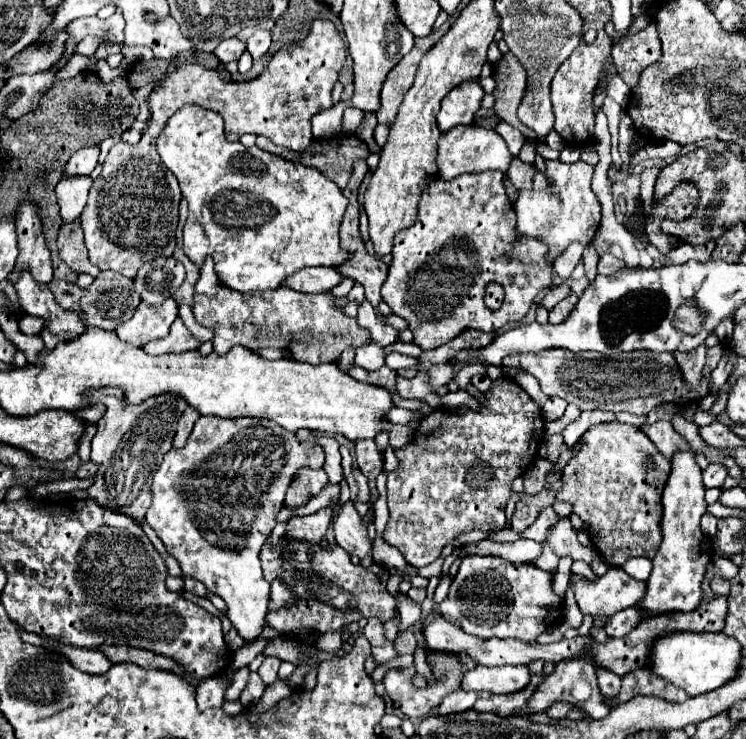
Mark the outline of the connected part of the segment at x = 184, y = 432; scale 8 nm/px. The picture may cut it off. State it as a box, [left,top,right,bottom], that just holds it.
[173,407,199,447]

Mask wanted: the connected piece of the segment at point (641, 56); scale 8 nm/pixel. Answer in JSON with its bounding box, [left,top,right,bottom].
[611,23,661,89]

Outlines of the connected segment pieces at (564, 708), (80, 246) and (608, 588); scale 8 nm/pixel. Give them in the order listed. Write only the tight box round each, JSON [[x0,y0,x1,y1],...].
[[547,703,579,721],[57,219,99,275],[569,567,647,617]]

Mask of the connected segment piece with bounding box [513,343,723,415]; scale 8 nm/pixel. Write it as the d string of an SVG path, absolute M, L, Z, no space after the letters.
M717 343L713 349L707 351L707 369L703 369L703 389L699 389L699 393L691 393L691 389L687 391L687 385L683 385L677 361L673 357L673 353L651 353L651 351L631 351L631 353L619 353L615 357L607 357L603 353L595 353L595 351L587 351L587 353L571 353L567 349L545 349L539 353L517 353L513 355L513 367L521 367L523 371L531 373L539 385L541 391L547 397L561 397L567 403L575 403L579 405L581 411L587 409L601 409L601 411L629 411L633 415L647 415L653 407L657 407L659 403L675 403L675 405L687 405L691 401L699 401L701 397L707 395L707 373L713 371L721 359L723 353L723 343Z

